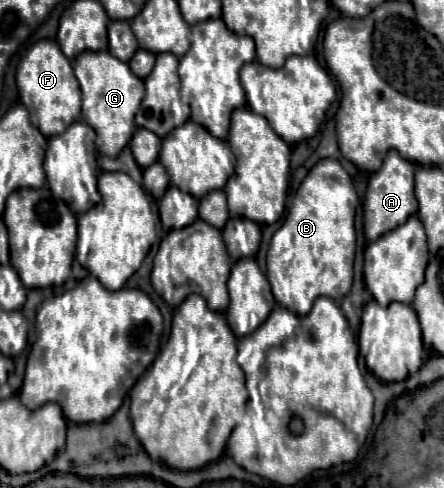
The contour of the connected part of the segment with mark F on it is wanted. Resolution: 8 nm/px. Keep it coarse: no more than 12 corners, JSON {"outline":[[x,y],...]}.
{"outline":[[38,41],[16,71],[44,137],[80,117],[80,85],[56,41]]}

